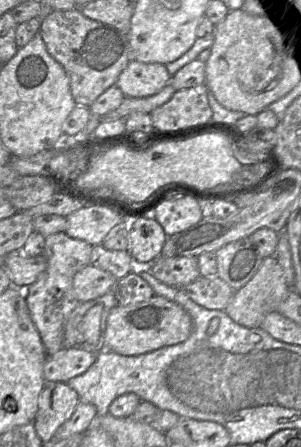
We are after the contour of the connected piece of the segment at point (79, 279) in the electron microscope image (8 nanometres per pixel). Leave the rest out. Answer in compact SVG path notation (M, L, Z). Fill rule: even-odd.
M87 265L73 277L75 298L79 302L96 299L113 291L118 280L107 271Z

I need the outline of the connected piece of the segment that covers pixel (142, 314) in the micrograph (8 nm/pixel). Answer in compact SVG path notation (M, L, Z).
M154 295L149 300L126 306L117 305L109 312L104 345L107 350L125 356L152 352L187 340L192 332L190 315L177 303Z

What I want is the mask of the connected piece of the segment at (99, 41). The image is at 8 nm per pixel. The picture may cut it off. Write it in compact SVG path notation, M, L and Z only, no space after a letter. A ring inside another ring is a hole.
M81 8L53 10L41 22L41 35L48 53L60 63L70 81L76 104L89 107L105 90L115 85L131 60L127 34L85 17Z

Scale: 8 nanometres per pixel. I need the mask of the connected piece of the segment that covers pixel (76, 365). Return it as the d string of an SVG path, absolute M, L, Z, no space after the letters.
M61 349L47 358L44 365L46 382L66 382L83 374L95 362L97 353L83 349Z

